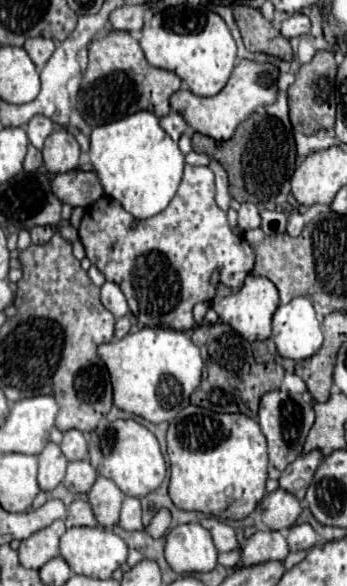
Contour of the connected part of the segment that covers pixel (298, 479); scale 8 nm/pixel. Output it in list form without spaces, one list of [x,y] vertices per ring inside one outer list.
[[[311,450],[307,454],[297,456],[283,472],[279,478],[279,486],[291,494],[295,494],[299,500],[305,500],[305,490],[313,480],[313,474],[323,460],[323,452]]]

